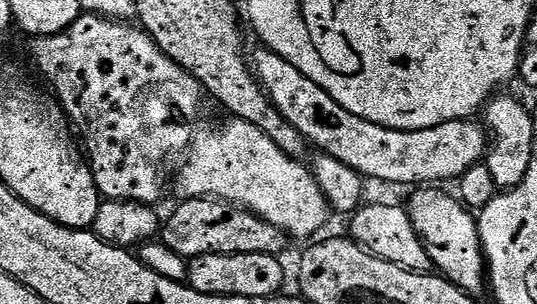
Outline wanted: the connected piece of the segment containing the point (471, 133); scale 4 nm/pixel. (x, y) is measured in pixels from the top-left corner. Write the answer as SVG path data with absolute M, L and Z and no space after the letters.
M263 51L257 54L256 64L254 60L256 79L260 81L272 104L282 114L282 118L286 118L286 122L290 122L290 126L294 126L294 130L298 130L313 149L320 148L316 150L350 166L359 172L361 177L368 179L369 176L370 179L381 180L384 184L412 184L411 186L428 186L433 182L440 182L436 180L456 182L462 174L466 174L466 170L470 170L470 166L485 159L490 147L490 136L485 125L475 124L475 119L451 120L422 130L394 130L381 124L366 122L364 116L350 114L350 110L334 102L334 98L330 98L330 94L322 90L322 86L318 86L315 80L303 76L298 66L294 66L276 52Z

